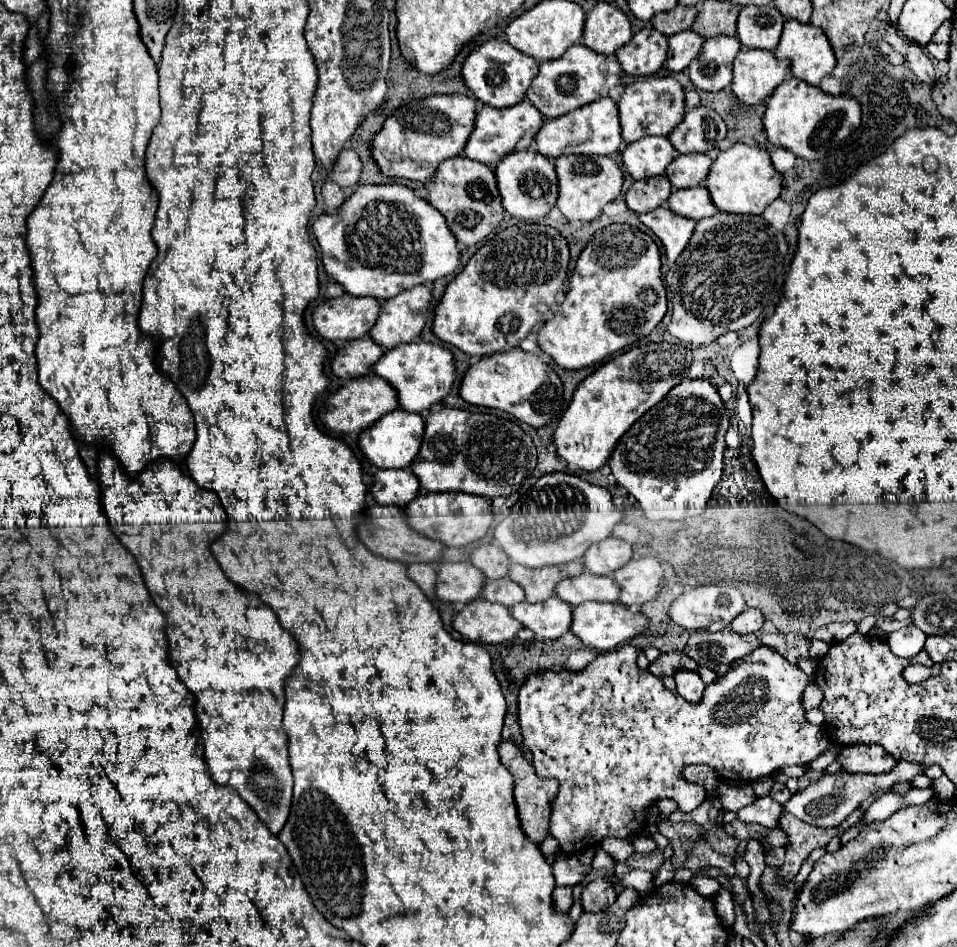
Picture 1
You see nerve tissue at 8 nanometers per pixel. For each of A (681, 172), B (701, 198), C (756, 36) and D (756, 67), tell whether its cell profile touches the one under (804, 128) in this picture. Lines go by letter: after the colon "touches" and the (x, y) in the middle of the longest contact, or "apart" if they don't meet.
A: apart
B: apart
C: apart
D: touches (776, 87)

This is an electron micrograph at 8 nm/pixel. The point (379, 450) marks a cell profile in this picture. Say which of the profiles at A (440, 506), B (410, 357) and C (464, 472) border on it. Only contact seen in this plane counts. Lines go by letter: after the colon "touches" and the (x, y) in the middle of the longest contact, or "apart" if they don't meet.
A: apart
B: touches (412, 412)
C: touches (420, 442)

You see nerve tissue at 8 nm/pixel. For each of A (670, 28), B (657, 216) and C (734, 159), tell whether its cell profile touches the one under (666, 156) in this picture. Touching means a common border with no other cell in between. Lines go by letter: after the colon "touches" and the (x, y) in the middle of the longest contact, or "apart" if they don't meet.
A: apart
B: apart
C: apart

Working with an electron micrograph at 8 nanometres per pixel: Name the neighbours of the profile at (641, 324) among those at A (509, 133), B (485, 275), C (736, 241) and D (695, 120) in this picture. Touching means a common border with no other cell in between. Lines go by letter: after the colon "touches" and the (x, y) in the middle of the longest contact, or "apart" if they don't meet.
A: apart
B: touches (567, 284)
C: touches (666, 292)
D: apart

